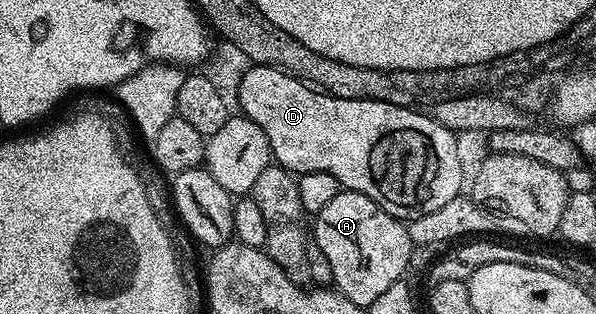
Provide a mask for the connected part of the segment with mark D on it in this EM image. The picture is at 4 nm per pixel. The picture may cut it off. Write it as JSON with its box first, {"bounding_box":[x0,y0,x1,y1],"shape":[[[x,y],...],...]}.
{"bounding_box":[239,64,462,222],"shape":[[[256,64],[247,70],[244,74],[243,81],[240,82],[239,90],[239,109],[241,115],[248,117],[252,122],[256,122],[256,126],[260,126],[260,130],[264,130],[264,134],[270,143],[270,155],[283,168],[295,174],[304,172],[323,172],[324,174],[332,174],[332,178],[336,178],[336,182],[347,192],[359,192],[368,198],[372,198],[372,202],[376,202],[376,206],[380,206],[388,214],[392,214],[397,220],[409,222],[418,216],[424,214],[432,214],[432,210],[440,210],[440,206],[444,206],[444,202],[452,202],[452,198],[456,198],[462,191],[462,160],[458,157],[458,144],[455,133],[448,131],[444,126],[440,126],[440,122],[434,120],[433,115],[424,113],[422,110],[415,110],[413,107],[405,108],[404,106],[396,106],[388,102],[372,102],[371,100],[357,100],[356,98],[336,98],[327,92],[320,92],[316,88],[310,87],[309,84],[302,80],[297,80],[294,76],[289,76],[287,72],[281,72],[278,68],[269,68],[263,64]]]}

